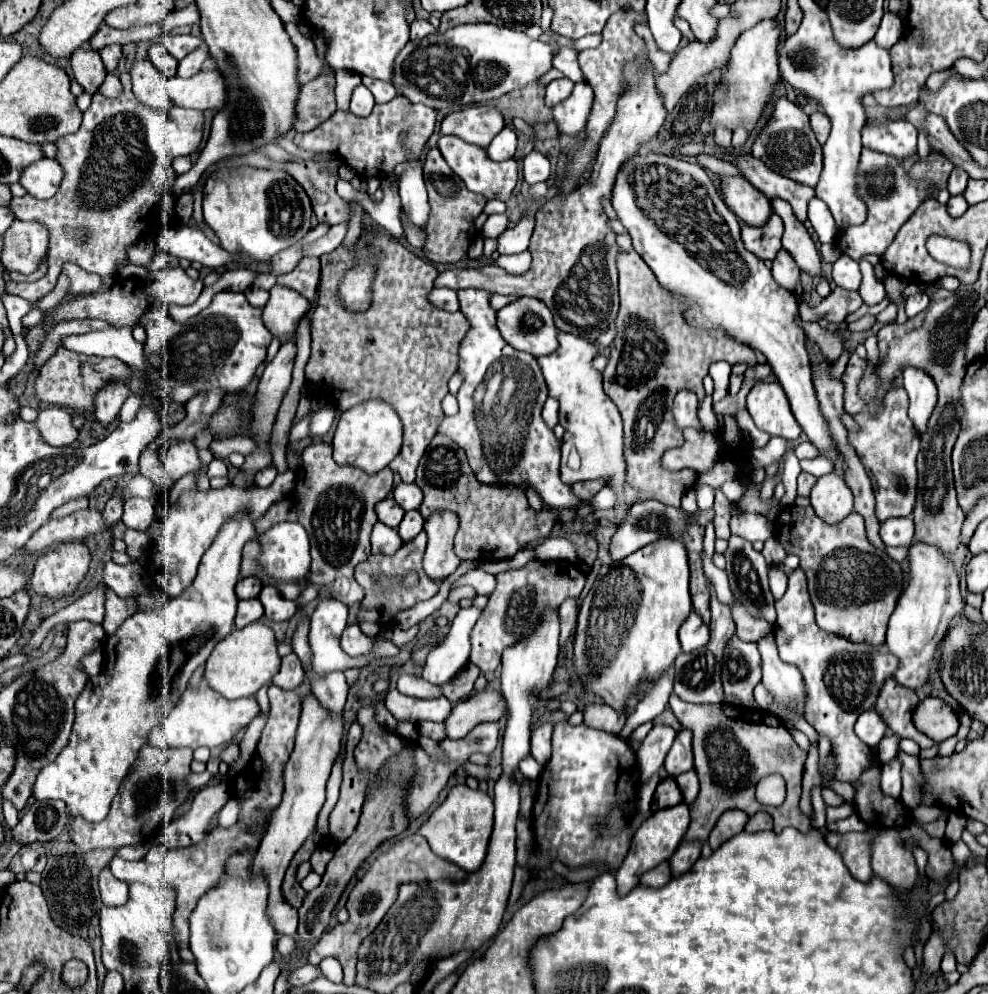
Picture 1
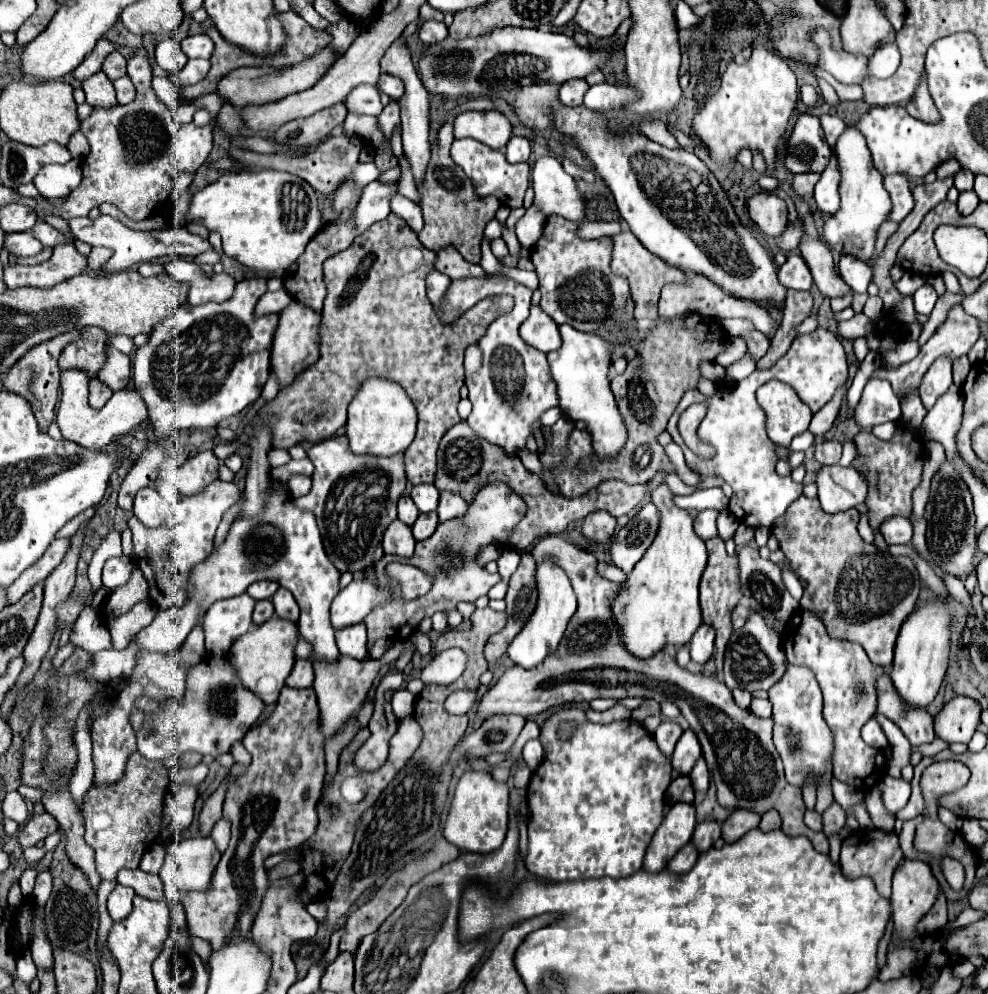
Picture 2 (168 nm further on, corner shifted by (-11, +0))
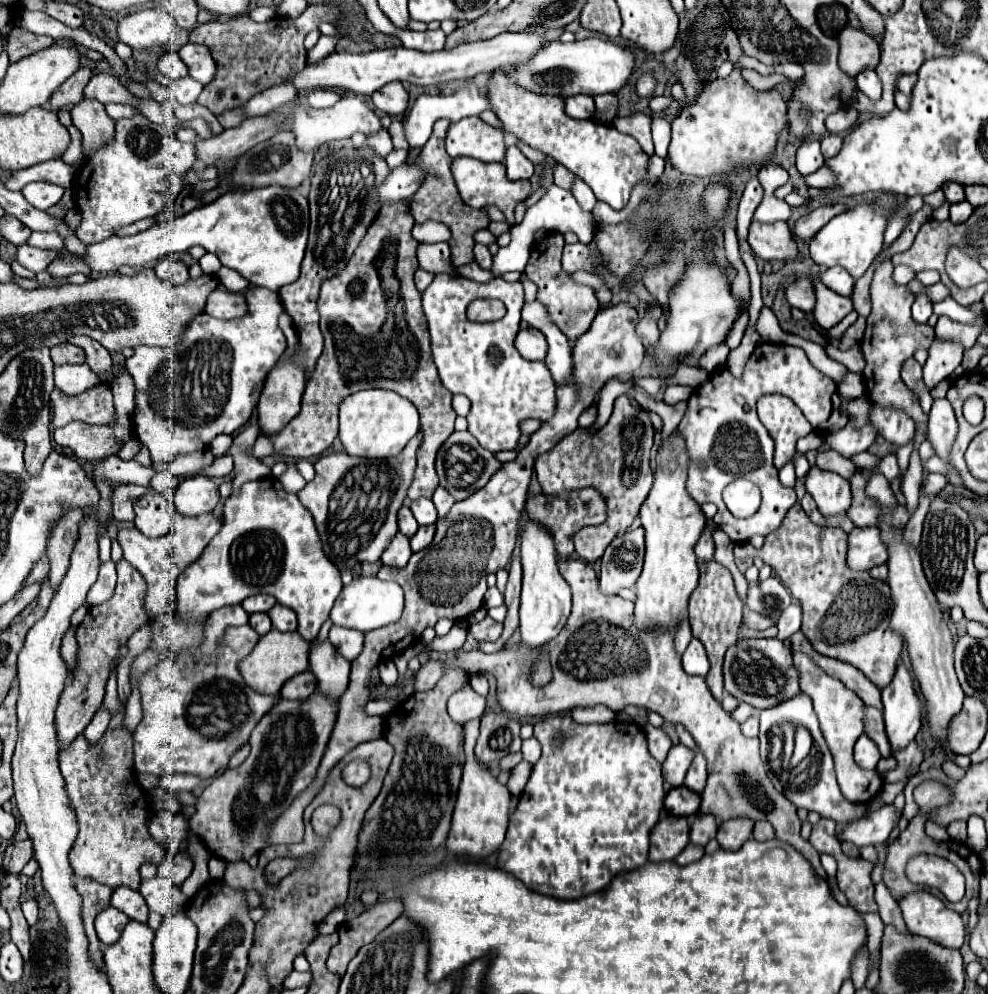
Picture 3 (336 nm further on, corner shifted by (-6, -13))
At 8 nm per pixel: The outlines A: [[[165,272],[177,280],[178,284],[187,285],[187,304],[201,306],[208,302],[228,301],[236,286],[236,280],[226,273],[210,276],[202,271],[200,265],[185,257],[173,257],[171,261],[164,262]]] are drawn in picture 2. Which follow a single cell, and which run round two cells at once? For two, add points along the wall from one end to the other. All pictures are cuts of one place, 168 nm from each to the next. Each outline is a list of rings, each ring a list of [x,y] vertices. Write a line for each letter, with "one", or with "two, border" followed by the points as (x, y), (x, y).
A: one

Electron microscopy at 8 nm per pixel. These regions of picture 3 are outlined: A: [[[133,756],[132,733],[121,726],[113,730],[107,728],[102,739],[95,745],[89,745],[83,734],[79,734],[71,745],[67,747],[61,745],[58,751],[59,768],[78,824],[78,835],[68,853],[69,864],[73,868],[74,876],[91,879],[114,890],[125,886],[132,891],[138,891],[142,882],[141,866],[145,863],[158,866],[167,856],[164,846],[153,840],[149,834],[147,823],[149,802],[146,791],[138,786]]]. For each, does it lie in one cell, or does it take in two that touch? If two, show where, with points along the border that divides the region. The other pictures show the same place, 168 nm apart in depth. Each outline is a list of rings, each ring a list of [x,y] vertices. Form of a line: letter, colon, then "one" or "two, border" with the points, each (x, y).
A: one

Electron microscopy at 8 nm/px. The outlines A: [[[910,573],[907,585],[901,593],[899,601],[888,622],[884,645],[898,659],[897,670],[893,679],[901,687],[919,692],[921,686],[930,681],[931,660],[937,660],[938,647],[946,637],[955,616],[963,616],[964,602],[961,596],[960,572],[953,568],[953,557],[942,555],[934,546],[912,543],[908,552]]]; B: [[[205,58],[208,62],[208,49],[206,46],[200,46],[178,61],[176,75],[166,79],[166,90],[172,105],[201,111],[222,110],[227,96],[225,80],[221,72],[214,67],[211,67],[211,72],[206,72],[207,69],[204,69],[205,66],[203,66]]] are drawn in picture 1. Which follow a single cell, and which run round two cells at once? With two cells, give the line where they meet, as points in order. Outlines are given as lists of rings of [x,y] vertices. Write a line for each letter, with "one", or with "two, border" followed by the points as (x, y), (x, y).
A: one
B: two, border (204, 69), (189, 77), (176, 75)

